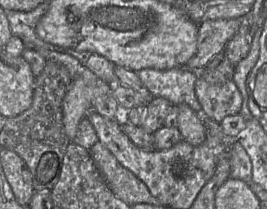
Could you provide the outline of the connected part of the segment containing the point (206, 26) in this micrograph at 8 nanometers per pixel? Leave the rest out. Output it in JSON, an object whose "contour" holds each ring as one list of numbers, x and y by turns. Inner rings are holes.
{"contour":[[236,18,207,20,199,24,197,49,195,54,186,63,185,67,199,73,214,55,224,51,225,45,237,33,241,25,242,20]]}

